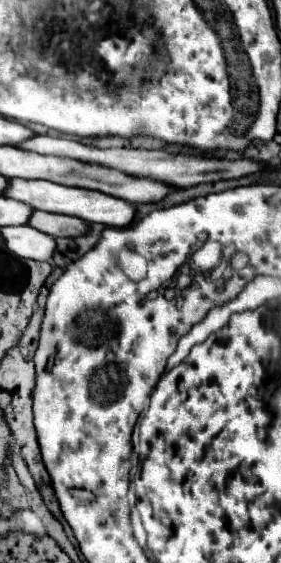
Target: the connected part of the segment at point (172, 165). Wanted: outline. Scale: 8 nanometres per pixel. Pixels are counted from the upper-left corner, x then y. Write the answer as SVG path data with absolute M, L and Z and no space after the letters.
M36 135L34 139L28 139L26 143L16 145L24 151L34 151L40 155L58 155L58 157L70 157L78 159L84 163L94 163L110 169L118 169L126 175L134 177L148 177L160 183L166 183L174 189L188 189L198 183L210 183L210 181L220 181L220 179L236 179L248 173L254 173L262 169L256 161L240 159L240 161L226 161L226 159L214 159L214 157L190 157L190 155L170 155L166 151L146 151L146 149L98 149L98 147L88 147L78 141L62 139L62 137L46 137L46 135Z

